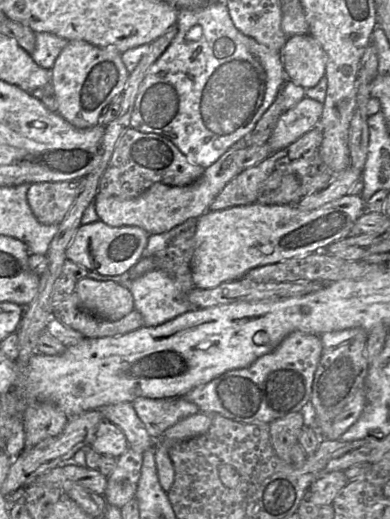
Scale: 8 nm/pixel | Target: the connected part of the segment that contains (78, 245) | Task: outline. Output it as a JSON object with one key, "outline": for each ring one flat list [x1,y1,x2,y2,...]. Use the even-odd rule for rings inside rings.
{"outline":[[98,220,79,226,66,249,66,259,100,275,122,275,142,258,149,236,136,226,111,227]]}

